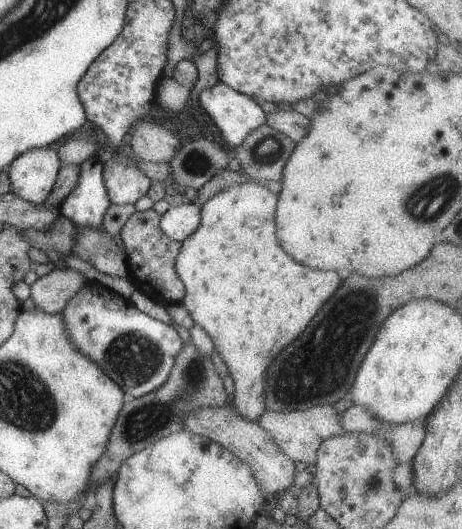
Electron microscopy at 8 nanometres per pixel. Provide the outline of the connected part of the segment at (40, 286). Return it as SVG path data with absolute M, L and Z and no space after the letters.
M55 268L30 286L30 297L41 311L58 314L87 282L78 270Z

